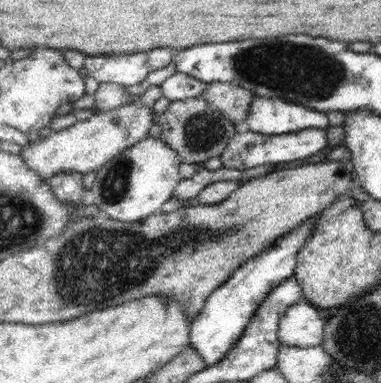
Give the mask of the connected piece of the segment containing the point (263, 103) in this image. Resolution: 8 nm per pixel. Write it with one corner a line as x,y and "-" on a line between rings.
254,96
244,128
265,135
287,134
304,128
329,126
327,114
284,99

